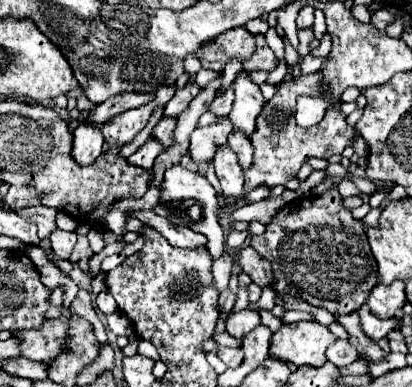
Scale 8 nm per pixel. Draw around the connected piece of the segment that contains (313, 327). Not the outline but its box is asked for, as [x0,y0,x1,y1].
[270,320,336,366]

